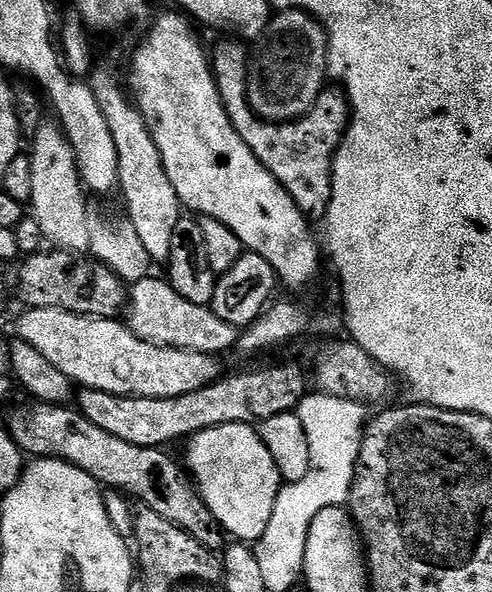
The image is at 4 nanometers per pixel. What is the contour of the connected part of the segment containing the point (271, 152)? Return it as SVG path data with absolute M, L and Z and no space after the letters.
M224 40L228 41L222 42L216 50L211 50L210 60L220 98L233 127L238 135L242 135L246 147L250 147L250 151L254 151L256 158L270 171L270 175L274 175L274 179L282 183L282 187L286 187L305 217L327 218L332 198L332 164L344 134L348 131L350 120L347 96L339 88L328 87L310 112L297 121L264 121L257 117L248 101L249 50L247 53L240 46L243 44L239 40Z

